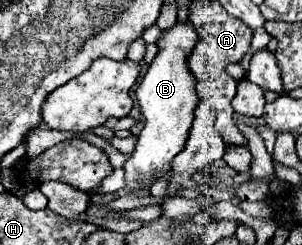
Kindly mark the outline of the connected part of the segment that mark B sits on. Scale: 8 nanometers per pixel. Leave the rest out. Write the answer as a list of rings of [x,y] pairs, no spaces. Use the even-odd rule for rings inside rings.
[[[178,22],[170,30],[162,32],[162,38],[158,40],[160,50],[136,90],[140,112],[144,116],[144,128],[138,136],[138,142],[130,160],[124,164],[128,196],[140,198],[138,196],[140,190],[148,190],[158,178],[166,176],[172,168],[174,156],[180,154],[186,146],[188,130],[192,126],[194,110],[198,104],[198,94],[194,88],[196,80],[186,66],[186,58],[192,52],[194,44],[196,44],[196,30],[190,22],[186,24]]]

